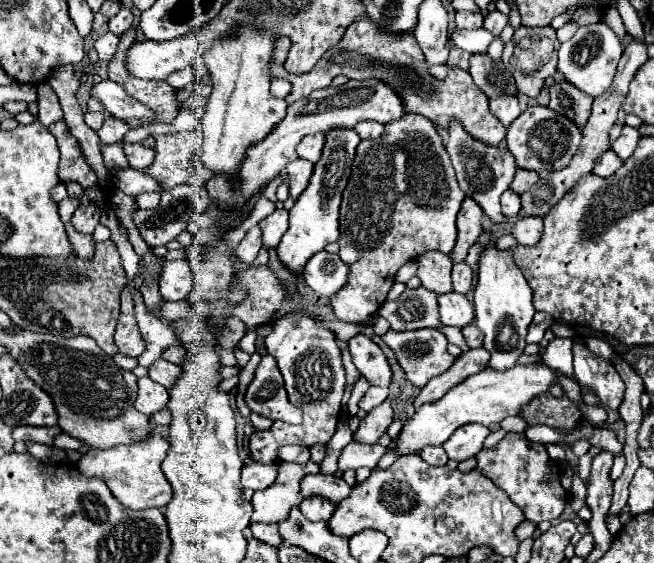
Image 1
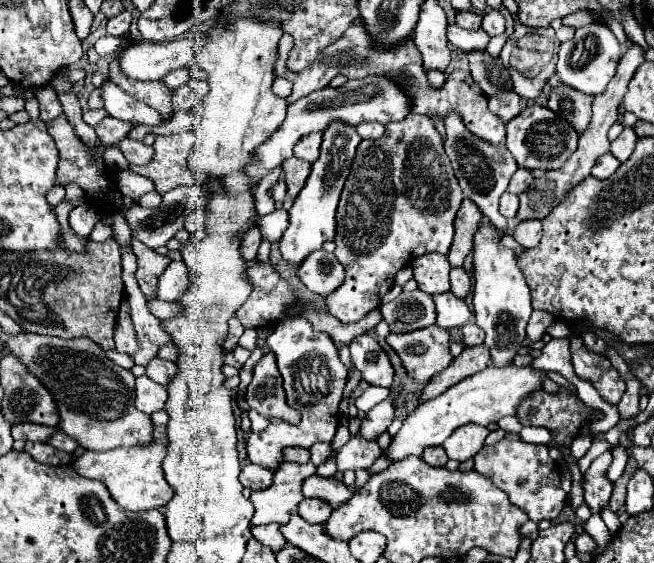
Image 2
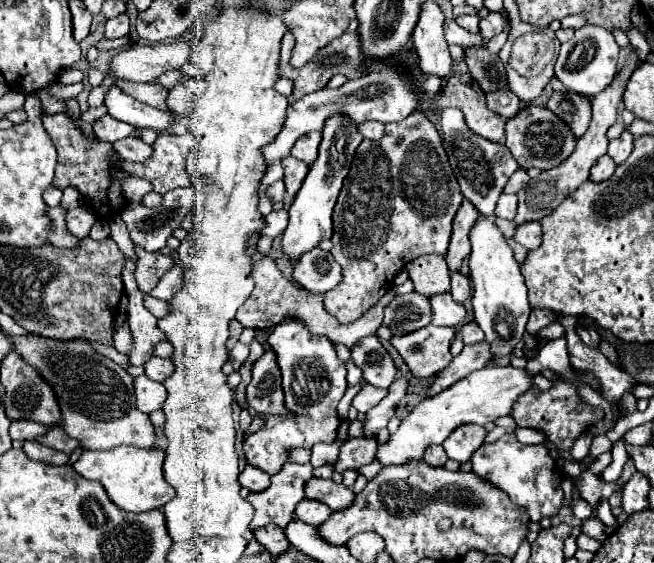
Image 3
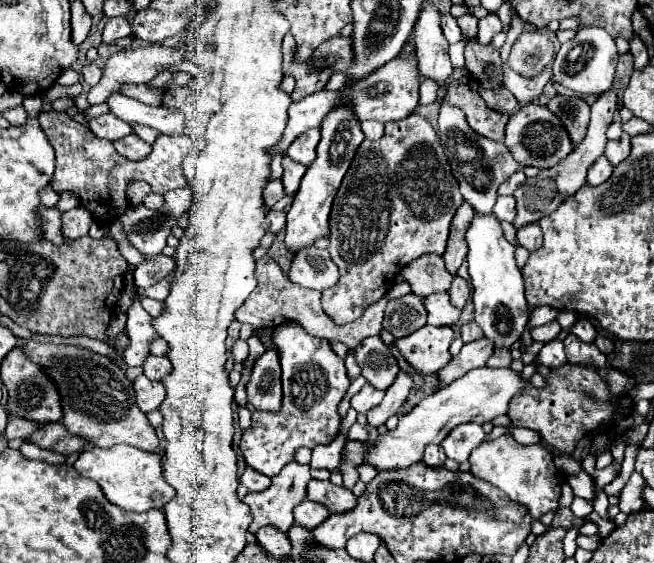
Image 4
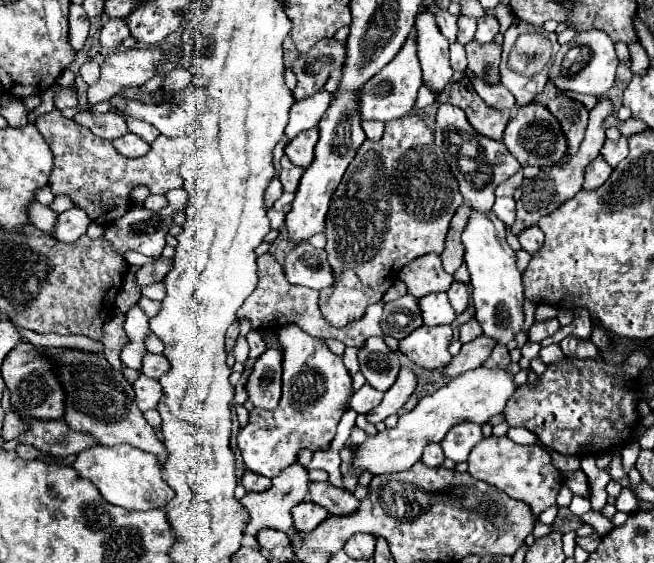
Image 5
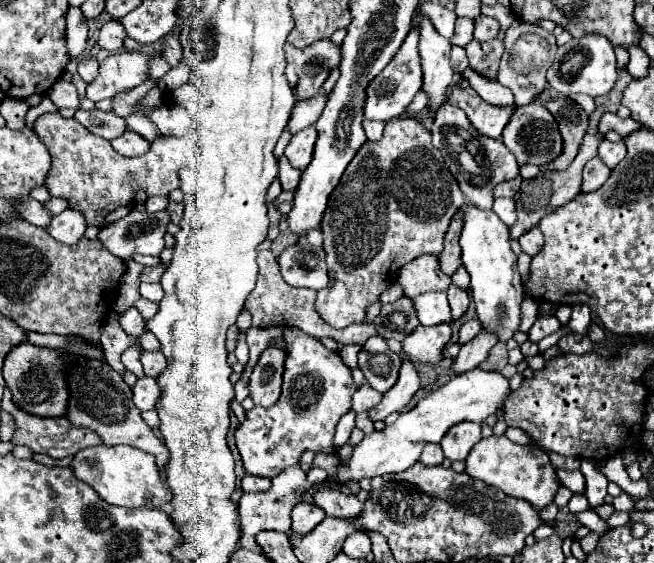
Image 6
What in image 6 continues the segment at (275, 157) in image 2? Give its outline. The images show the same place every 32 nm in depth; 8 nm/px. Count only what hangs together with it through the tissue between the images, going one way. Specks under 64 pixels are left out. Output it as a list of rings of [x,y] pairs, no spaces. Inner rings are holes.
[[[414,18],[414,24],[412,24],[404,44],[400,46],[400,50],[396,52],[396,56],[392,58],[388,68],[384,68],[384,72],[380,72],[380,76],[376,76],[376,80],[372,80],[372,84],[368,86],[368,104],[366,104],[366,112],[364,112],[364,116],[368,120],[386,122],[386,120],[402,116],[406,112],[408,102],[412,102],[416,92],[422,88],[422,66],[420,66],[420,54],[418,54],[418,36],[420,36],[420,26]],[[318,94],[316,98],[312,100],[306,100],[306,102],[298,102],[292,110],[292,116],[290,116],[290,132],[296,134],[296,130],[302,130],[304,126],[312,126],[318,118],[320,118],[320,106],[324,106],[324,98],[326,94]]]

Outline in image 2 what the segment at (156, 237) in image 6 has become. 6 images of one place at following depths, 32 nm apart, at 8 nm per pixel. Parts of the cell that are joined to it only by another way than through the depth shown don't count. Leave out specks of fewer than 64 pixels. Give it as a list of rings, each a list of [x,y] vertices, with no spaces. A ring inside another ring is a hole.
[[[180,186],[180,188],[174,188],[170,192],[166,192],[162,196],[162,204],[160,208],[142,208],[140,204],[132,204],[126,212],[124,212],[124,218],[132,230],[132,236],[136,240],[140,240],[146,248],[150,250],[156,250],[160,246],[164,246],[170,238],[174,238],[174,234],[178,230],[184,228],[184,220],[188,214],[192,214],[194,210],[198,210],[202,204],[204,204],[204,192],[200,192],[196,186]]]

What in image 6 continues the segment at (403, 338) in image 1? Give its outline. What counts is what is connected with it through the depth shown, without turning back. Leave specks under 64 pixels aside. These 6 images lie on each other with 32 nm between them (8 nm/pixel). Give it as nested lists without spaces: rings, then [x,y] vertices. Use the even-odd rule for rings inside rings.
[[[436,324],[430,328],[418,326],[408,338],[404,338],[402,346],[406,356],[412,360],[438,364],[442,360],[442,352],[450,336],[452,336],[450,324]]]

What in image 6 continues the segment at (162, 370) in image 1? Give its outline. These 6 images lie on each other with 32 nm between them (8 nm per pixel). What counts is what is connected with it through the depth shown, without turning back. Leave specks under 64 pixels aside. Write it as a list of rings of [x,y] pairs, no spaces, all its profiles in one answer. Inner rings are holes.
[[[142,350],[140,352],[140,362],[144,366],[144,372],[146,376],[158,376],[164,368],[166,368],[166,360],[164,360],[164,354],[162,352],[148,352],[148,350]]]

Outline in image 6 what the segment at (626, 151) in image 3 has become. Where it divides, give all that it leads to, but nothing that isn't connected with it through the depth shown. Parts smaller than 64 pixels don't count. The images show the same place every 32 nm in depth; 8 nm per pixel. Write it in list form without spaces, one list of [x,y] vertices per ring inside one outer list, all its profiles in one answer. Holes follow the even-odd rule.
[[[604,140],[604,142],[600,142],[600,146],[598,146],[598,158],[600,158],[610,170],[614,170],[616,164],[618,164],[624,156],[626,156],[624,140],[622,140],[622,142]]]

